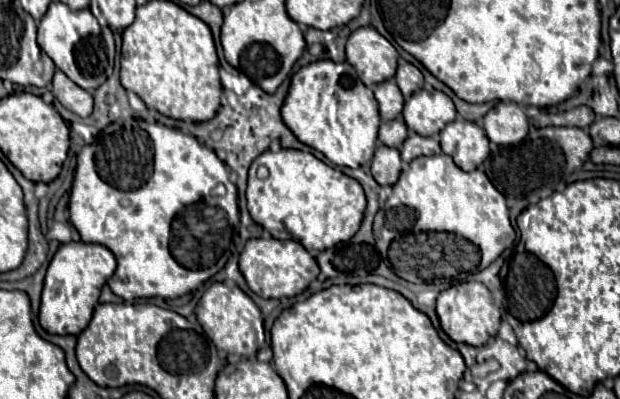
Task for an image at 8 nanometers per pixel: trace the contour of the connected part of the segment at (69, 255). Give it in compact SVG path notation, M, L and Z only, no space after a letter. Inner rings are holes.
M70 241L60 245L44 277L44 291L38 315L42 329L54 335L80 335L92 319L94 307L100 299L102 285L114 271L116 271L116 257L104 245L84 241Z

